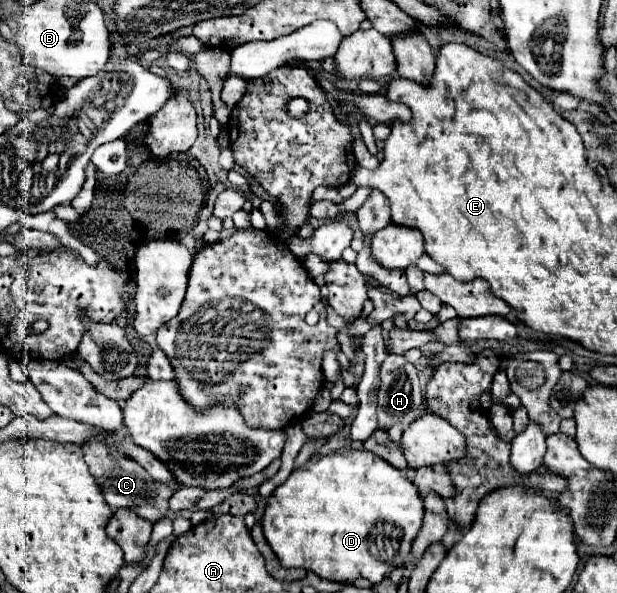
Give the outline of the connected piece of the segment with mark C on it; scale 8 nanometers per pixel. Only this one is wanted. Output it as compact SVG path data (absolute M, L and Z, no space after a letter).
M92 441L90 445L84 447L84 457L90 467L90 473L94 475L94 479L102 487L104 499L112 511L128 509L150 523L164 519L164 515L168 511L168 499L174 495L174 489L166 487L166 483L158 483L158 481L150 479L150 473L144 467L140 467L132 459L124 457L122 453L118 453L118 449L112 445Z

